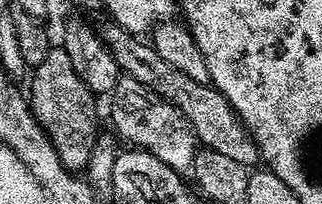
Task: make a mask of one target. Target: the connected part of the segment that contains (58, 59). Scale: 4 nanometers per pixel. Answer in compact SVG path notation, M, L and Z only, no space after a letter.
M50 47L47 58L35 65L32 72L33 81L29 84L27 99L33 117L47 134L51 146L55 146L68 172L77 174L88 169L91 150L99 135L97 104L93 101L96 100L95 93L79 74L75 74L75 66L71 66L71 58L67 58L64 47Z

